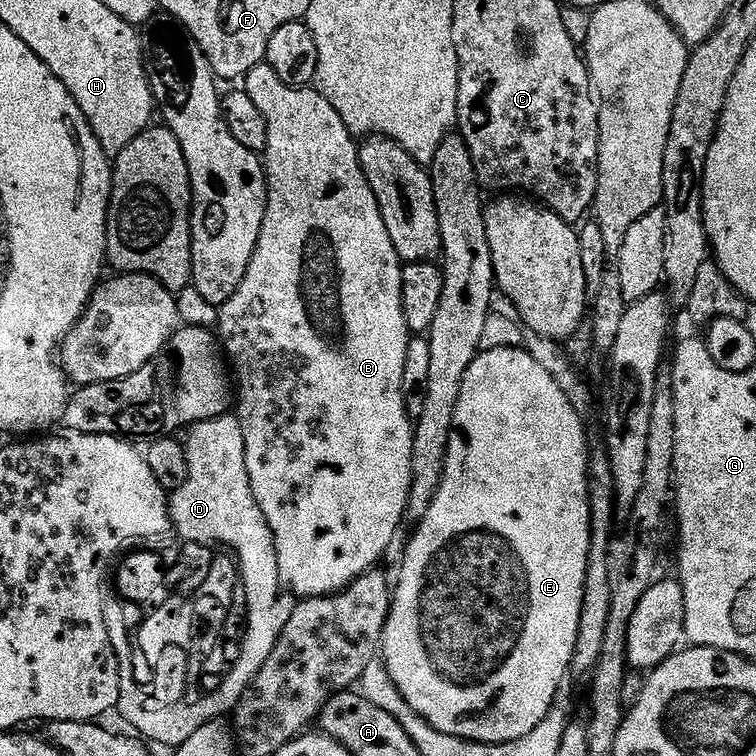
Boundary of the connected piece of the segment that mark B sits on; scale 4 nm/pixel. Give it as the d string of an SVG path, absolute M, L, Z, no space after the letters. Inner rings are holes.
M267 62L254 66L254 70L248 72L242 81L242 91L253 100L258 110L262 110L266 118L268 145L262 153L262 163L268 181L268 205L254 258L250 258L250 266L246 270L246 278L242 278L242 286L238 286L235 294L225 304L219 305L218 340L234 373L235 383L236 380L240 383L240 393L237 391L234 396L234 415L240 419L242 426L250 490L274 538L280 584L285 589L288 587L296 598L331 596L379 565L376 563L391 546L392 539L395 538L400 523L406 520L408 511L408 494L412 485L414 420L404 405L404 371L410 331L403 310L402 261L394 250L394 242L390 242L386 222L382 222L374 190L368 185L368 180L360 169L360 149L357 141L346 122L342 122L338 110L334 110L334 106L330 106L330 102L326 102L326 98L315 87L286 86Z

